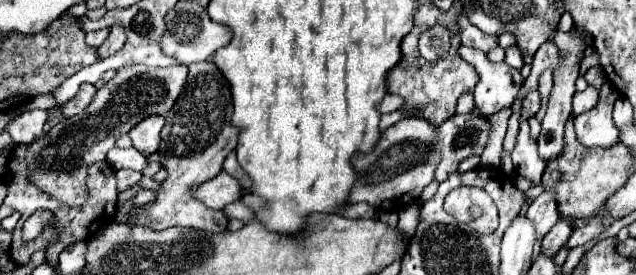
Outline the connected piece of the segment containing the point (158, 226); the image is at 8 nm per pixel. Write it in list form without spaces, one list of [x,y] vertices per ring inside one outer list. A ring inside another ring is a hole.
[[[196,62],[190,64],[188,84],[184,84],[184,92],[180,100],[176,100],[174,108],[164,116],[166,126],[162,132],[162,148],[170,154],[170,158],[162,164],[168,170],[168,178],[162,184],[162,190],[156,194],[154,204],[146,204],[128,224],[148,224],[154,230],[166,230],[170,226],[196,228],[204,232],[224,232],[228,228],[228,216],[222,210],[212,210],[204,206],[200,200],[190,196],[190,188],[198,186],[206,180],[212,180],[222,172],[222,164],[226,156],[236,148],[240,128],[232,126],[234,102],[228,80],[216,68],[214,62]]]

